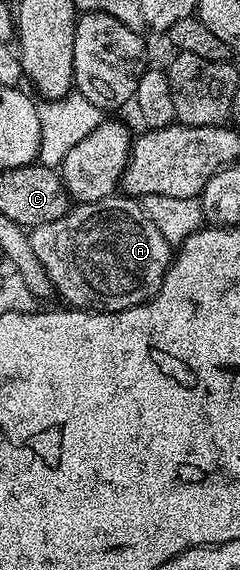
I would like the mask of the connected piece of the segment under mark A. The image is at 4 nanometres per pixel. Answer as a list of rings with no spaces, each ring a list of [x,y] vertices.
[[[126,194],[101,198],[101,202],[72,207],[57,222],[45,222],[30,229],[29,239],[37,261],[44,268],[52,289],[64,296],[72,308],[88,312],[120,312],[144,304],[159,293],[167,267],[173,259],[172,245],[165,242],[161,230],[153,226],[147,208]]]

